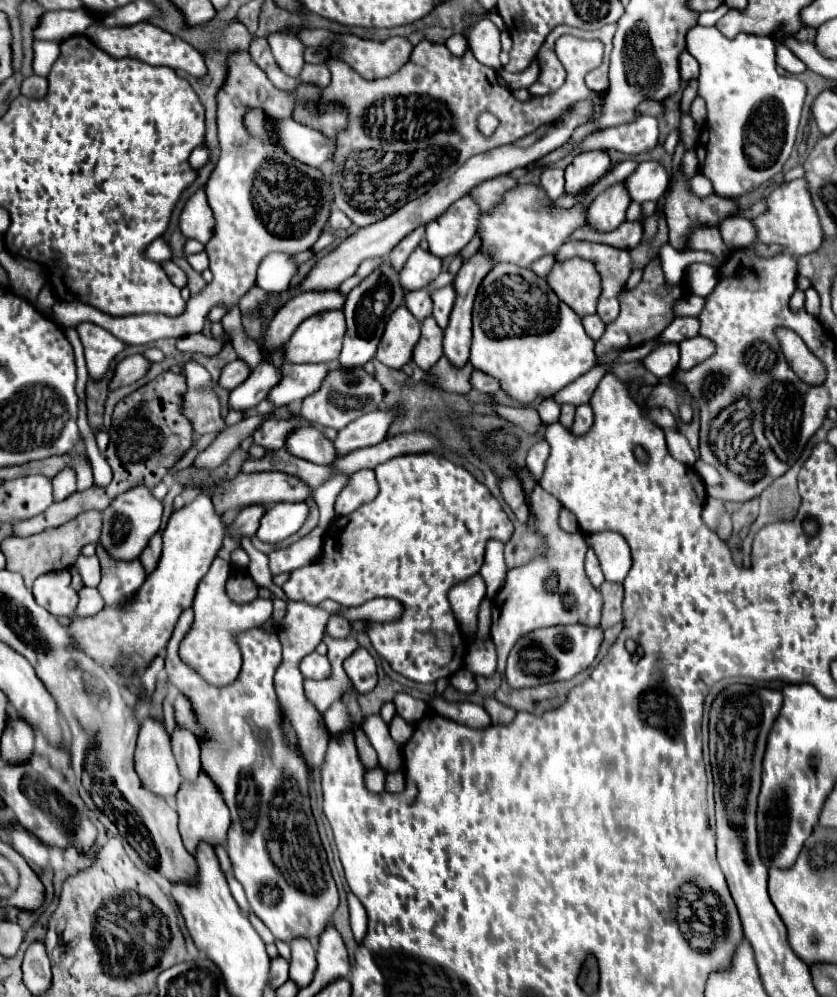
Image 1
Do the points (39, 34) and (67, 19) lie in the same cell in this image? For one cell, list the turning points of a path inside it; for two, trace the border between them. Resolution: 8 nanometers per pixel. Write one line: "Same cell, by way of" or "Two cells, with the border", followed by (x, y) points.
Same cell, by way of (55, 29)

